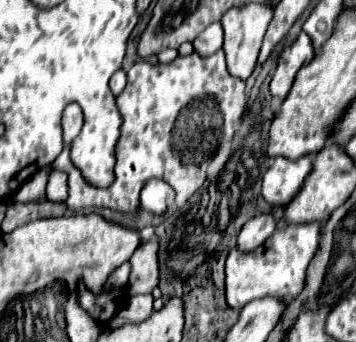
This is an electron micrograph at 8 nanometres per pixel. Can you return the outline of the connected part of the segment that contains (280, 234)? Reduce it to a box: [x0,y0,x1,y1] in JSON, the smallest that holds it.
[225,222,321,308]

